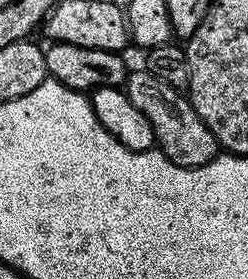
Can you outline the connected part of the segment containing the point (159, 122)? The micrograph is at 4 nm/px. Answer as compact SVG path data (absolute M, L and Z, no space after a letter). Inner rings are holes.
M147 68L133 69L128 75L127 82L122 87L125 94L130 96L132 103L150 120L154 128L156 146L161 154L165 154L174 164L186 168L198 168L202 164L210 164L222 147L217 142L214 132L202 124L198 112L188 103L187 97L181 91L175 90L170 84L158 80Z

